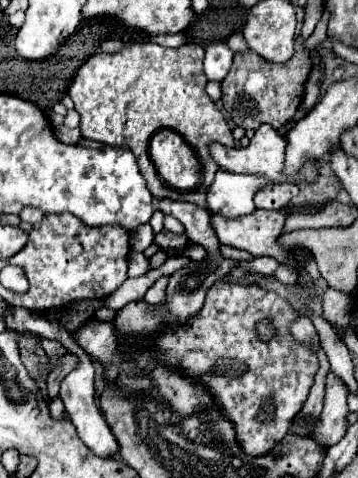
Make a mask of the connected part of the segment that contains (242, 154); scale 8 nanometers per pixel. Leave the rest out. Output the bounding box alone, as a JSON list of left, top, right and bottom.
[209,125,285,181]

